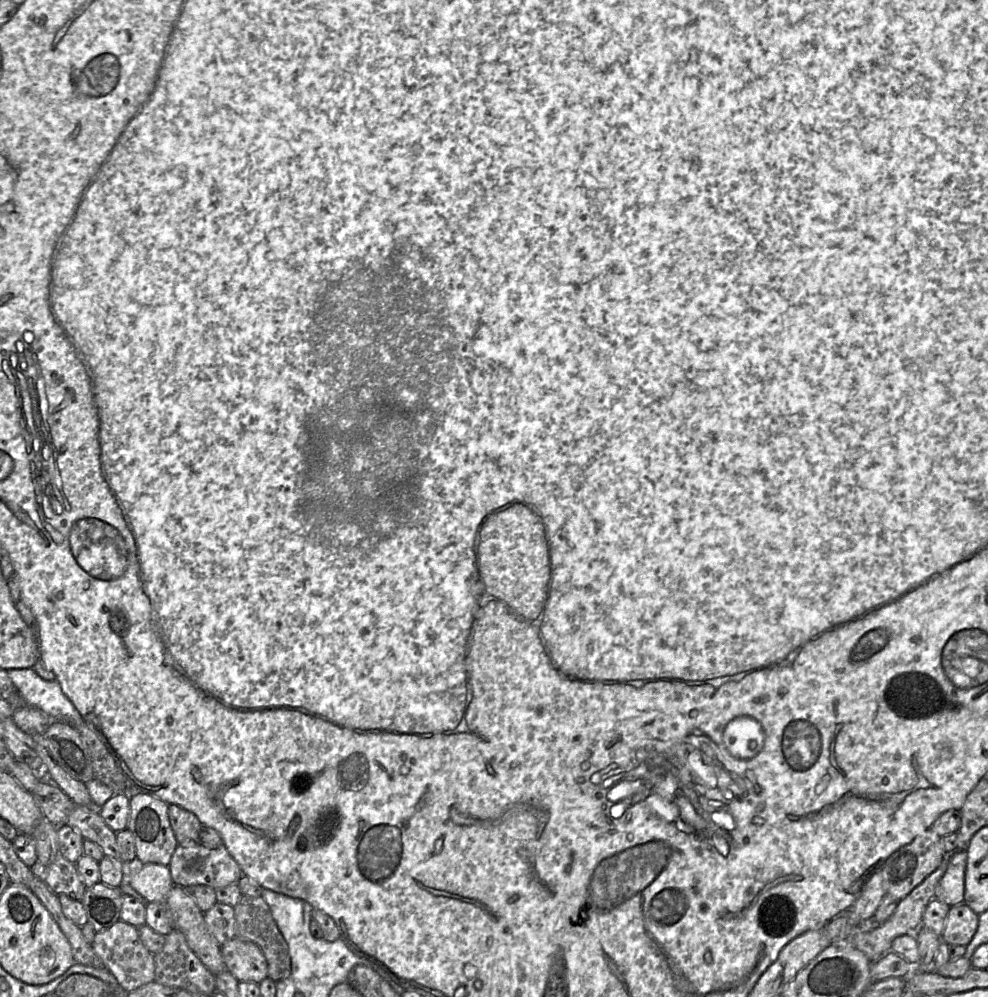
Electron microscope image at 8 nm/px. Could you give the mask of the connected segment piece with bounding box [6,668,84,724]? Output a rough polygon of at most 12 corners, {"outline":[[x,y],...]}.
{"outline":[[32,668],[6,673],[26,704],[51,723],[84,721],[55,679]]}

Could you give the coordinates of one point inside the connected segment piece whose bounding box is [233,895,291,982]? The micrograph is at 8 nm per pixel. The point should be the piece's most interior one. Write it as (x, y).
(254, 922)

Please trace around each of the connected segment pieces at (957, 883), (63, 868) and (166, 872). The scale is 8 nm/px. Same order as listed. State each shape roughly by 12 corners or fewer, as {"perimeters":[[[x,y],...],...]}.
{"perimeters":[[[956,850],[936,887],[935,898],[964,903],[967,853]],[[58,854],[31,868],[57,895],[81,901],[86,891],[76,864]],[[140,865],[126,881],[147,903],[164,903],[174,887],[169,867]]]}

